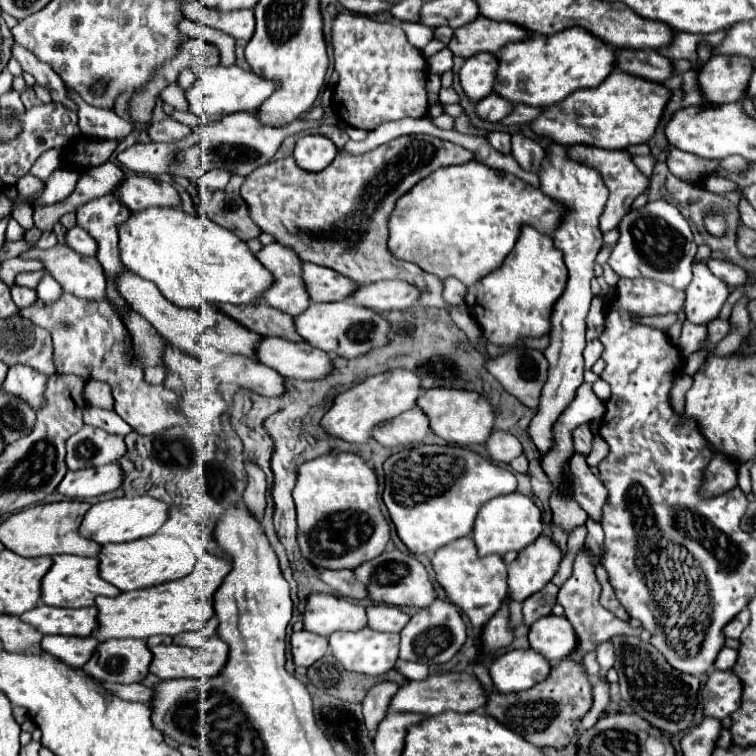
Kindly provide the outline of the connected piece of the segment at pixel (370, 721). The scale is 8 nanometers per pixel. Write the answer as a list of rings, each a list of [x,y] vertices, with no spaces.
[[[383,682],[377,684],[369,690],[369,694],[363,700],[363,716],[365,716],[365,726],[369,730],[369,738],[375,736],[379,722],[387,716],[389,712],[389,702],[393,694],[399,690],[395,682]]]

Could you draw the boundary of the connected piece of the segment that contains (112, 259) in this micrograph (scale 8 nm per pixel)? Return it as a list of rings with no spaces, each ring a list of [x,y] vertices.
[[[107,194],[79,206],[75,214],[77,226],[81,226],[97,242],[97,260],[101,262],[105,274],[119,274],[119,270],[123,270],[123,264],[119,260],[117,248],[117,224],[125,222],[131,212],[115,196]]]

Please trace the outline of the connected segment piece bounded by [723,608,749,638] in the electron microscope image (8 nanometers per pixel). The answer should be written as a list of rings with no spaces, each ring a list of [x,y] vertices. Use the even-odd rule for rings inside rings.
[[[745,608],[745,610],[741,610],[741,614],[737,614],[737,616],[723,628],[723,634],[725,634],[727,638],[739,638],[741,632],[747,628],[747,624],[749,624],[749,610]]]

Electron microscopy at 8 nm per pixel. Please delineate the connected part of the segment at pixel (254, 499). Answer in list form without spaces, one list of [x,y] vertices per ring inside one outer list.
[[[247,462],[247,476],[249,478],[247,478],[245,494],[243,494],[243,504],[257,520],[261,520],[261,514],[265,510],[265,490],[267,490],[265,474],[261,468]]]

